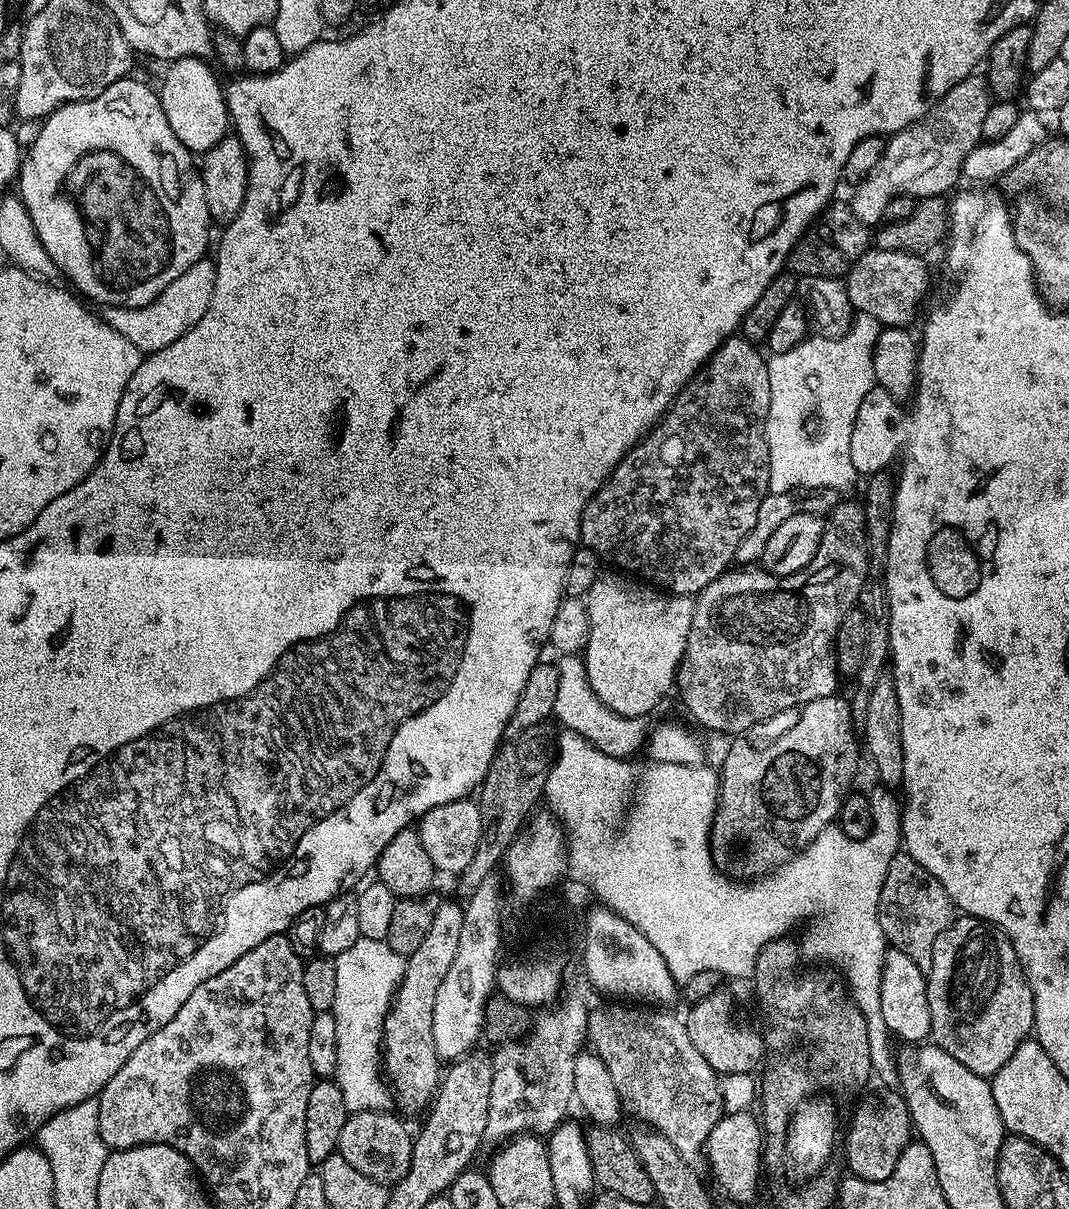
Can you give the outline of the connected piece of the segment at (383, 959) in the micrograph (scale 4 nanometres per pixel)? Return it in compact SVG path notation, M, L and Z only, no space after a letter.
M363 938L354 942L354 946L350 946L350 950L342 950L342 954L338 954L334 959L336 962L334 978L338 985L334 990L334 1006L331 1010L334 1014L334 1023L338 1026L338 1058L334 1079L342 1090L342 1099L346 1102L349 1113L378 1112L387 1109L390 1104L390 1088L382 1079L380 1065L384 1019L404 977L406 960L405 957L396 954L386 940Z

